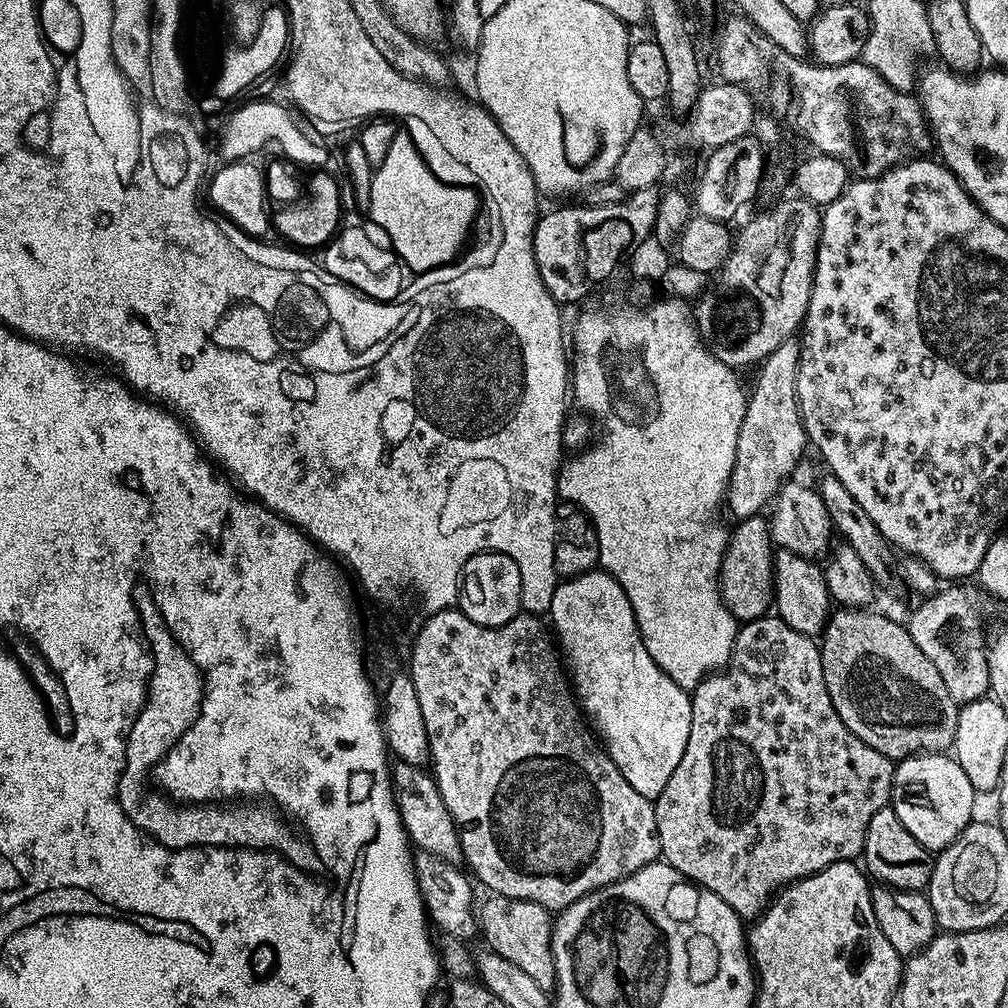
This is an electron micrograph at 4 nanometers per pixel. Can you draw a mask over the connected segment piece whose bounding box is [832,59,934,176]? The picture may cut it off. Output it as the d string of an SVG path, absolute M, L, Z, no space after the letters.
M861 59L839 64L839 70L832 72L832 80L840 80L843 95L852 99L852 112L856 115L860 144L864 147L864 168L868 176L881 176L891 168L933 151L928 120L912 92L899 92Z

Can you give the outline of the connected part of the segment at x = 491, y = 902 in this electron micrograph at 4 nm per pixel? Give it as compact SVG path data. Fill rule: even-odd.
M495 894L478 908L478 932L491 951L502 954L506 962L514 962L529 978L534 978L538 986L545 990L556 987L556 971L552 961L553 917L549 909L538 906L538 902L515 900ZM549 916L549 917L548 917Z

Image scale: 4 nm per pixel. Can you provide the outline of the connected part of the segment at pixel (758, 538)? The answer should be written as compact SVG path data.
M763 515L745 516L728 537L728 548L720 567L720 597L732 611L737 622L757 620L773 607L773 555L774 545Z

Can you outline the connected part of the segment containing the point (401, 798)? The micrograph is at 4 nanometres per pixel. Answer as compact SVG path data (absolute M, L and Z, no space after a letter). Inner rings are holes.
M399 762L391 765L390 775L392 797L396 799L396 809L400 812L402 824L408 831L409 841L421 852L430 854L438 860L444 860L447 864L459 865L462 860L460 839L453 819L446 810L446 804L442 802L435 780L423 767Z

